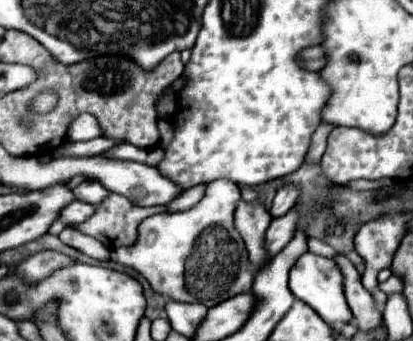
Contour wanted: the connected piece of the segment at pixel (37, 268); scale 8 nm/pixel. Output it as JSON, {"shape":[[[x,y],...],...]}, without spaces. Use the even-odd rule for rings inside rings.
{"shape":[[[39,252],[27,260],[23,260],[19,266],[17,266],[17,272],[29,280],[29,282],[37,282],[37,280],[43,280],[43,276],[47,276],[47,272],[53,272],[55,268],[63,268],[67,264],[73,264],[75,260],[65,256],[65,254],[59,254],[59,252]]]}

